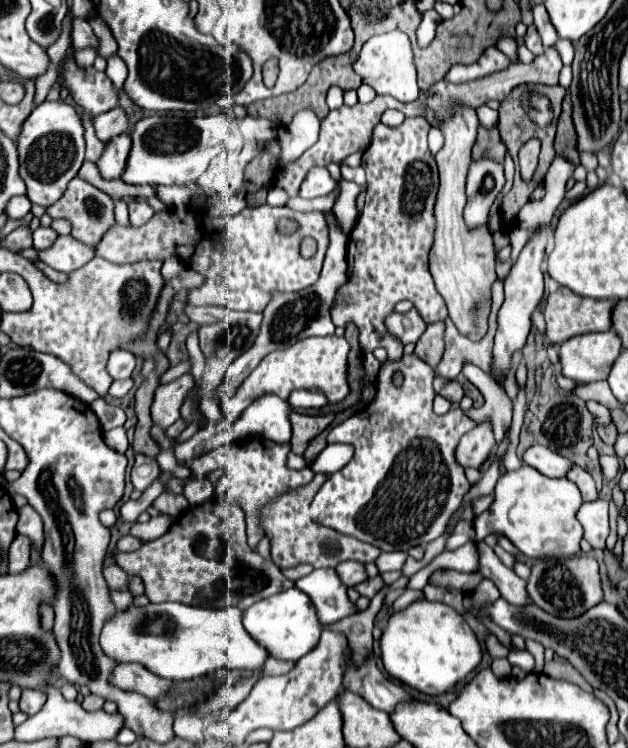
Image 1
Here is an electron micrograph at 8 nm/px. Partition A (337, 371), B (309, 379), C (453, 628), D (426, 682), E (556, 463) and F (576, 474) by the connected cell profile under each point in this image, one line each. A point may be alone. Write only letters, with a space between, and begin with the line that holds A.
A B
C D
E
F

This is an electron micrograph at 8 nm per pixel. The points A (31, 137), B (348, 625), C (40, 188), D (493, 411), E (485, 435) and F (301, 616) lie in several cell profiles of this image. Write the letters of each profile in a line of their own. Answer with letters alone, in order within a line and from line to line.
A C
B
D
E
F

